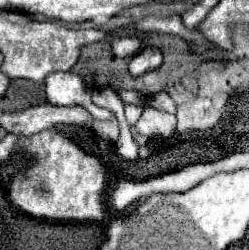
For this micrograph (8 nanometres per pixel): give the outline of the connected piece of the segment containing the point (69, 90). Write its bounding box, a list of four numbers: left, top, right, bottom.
[45,72,115,120]

